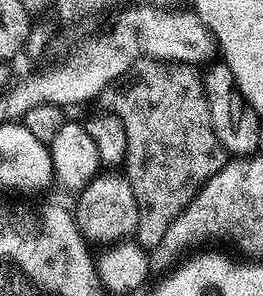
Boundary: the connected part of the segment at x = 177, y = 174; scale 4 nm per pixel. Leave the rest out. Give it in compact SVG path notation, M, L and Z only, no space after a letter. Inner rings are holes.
M136 61L120 81L101 92L99 101L112 116L123 119L127 131L123 173L138 204L135 241L152 251L167 227L227 160L211 123L202 70L182 61Z

